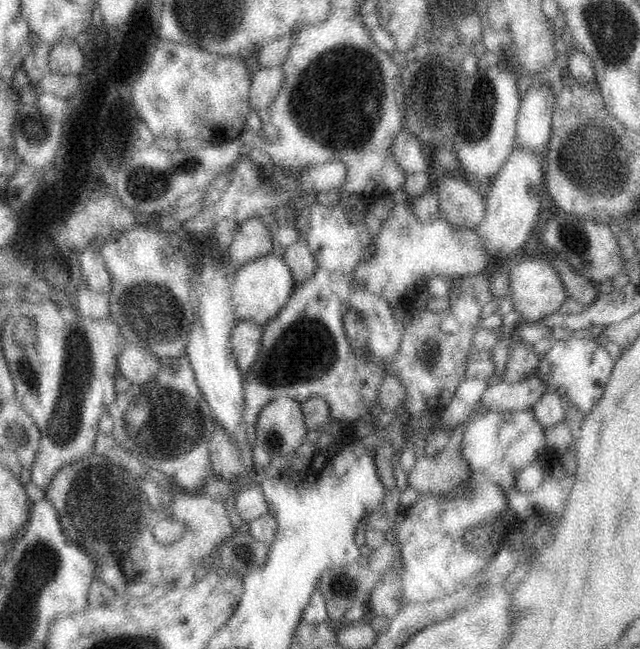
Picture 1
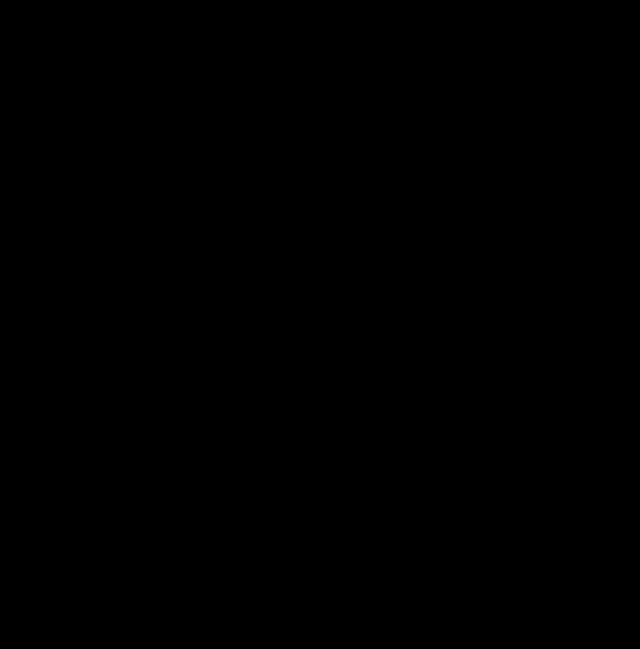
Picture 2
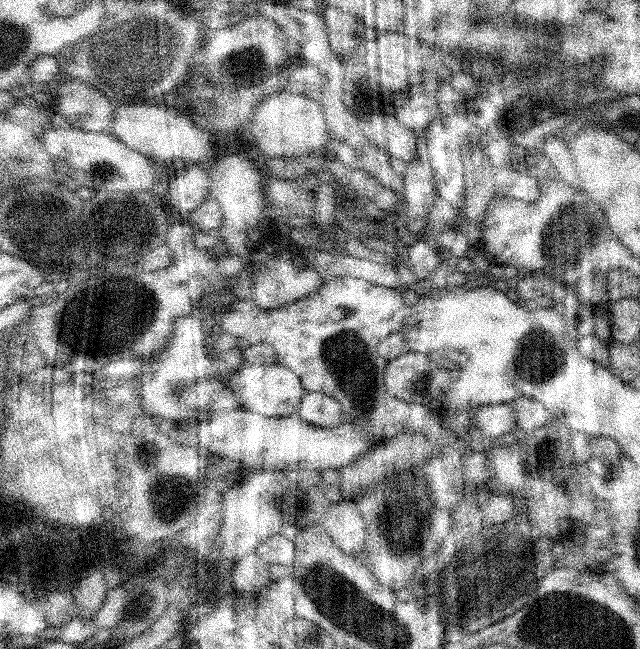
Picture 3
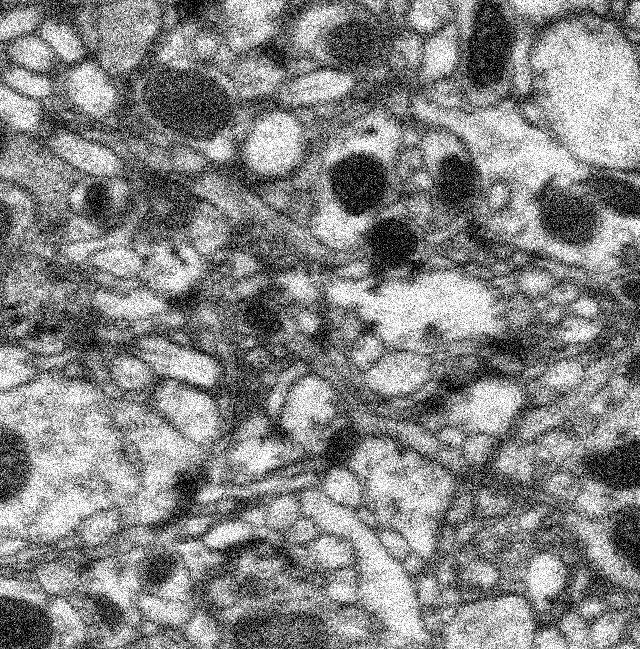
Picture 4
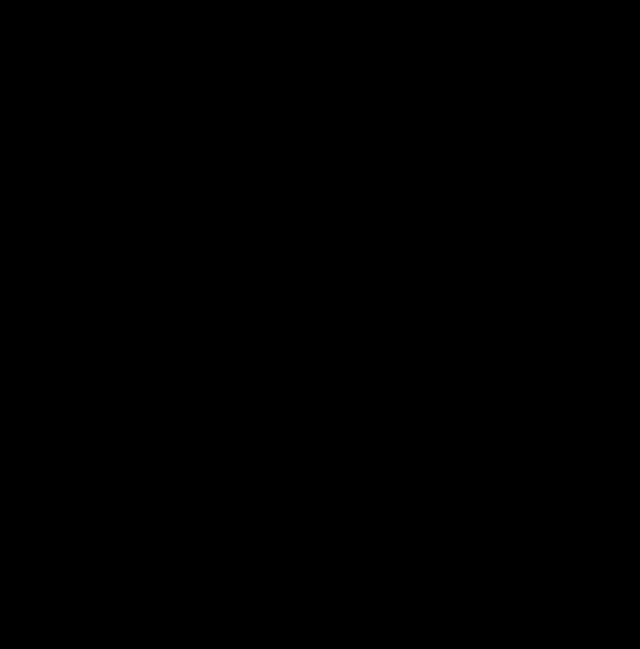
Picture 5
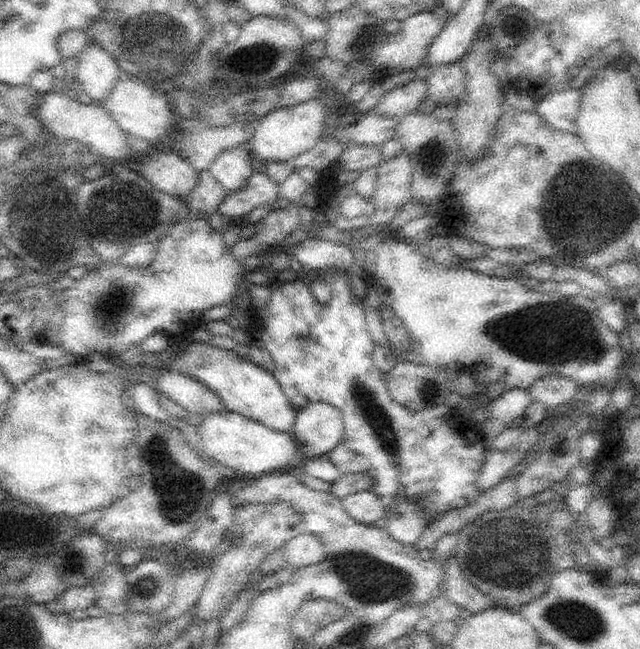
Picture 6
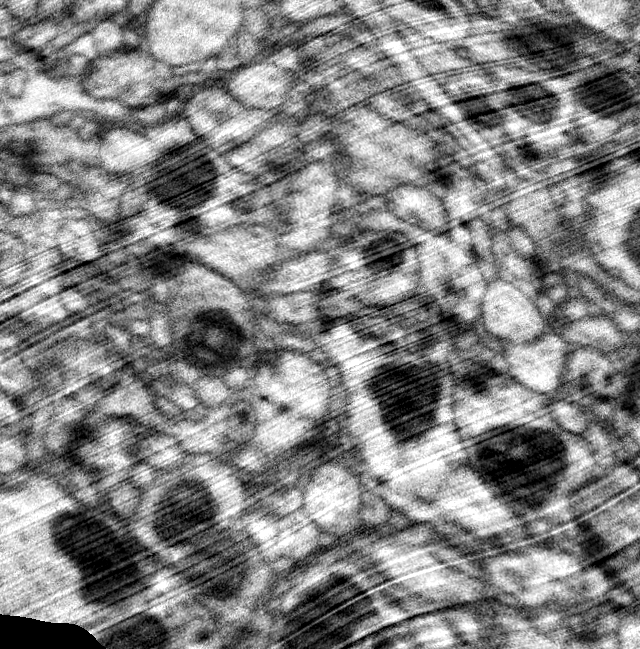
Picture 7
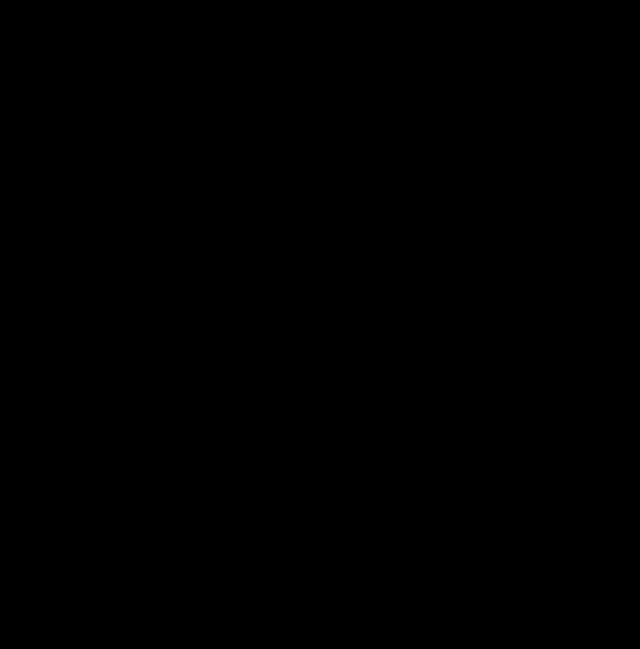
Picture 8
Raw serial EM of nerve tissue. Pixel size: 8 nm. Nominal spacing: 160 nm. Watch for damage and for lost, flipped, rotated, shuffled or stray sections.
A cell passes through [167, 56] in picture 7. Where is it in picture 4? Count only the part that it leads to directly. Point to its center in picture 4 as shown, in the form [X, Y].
[492, 638]

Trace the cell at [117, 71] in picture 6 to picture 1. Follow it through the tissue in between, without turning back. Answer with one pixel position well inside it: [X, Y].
[535, 111]

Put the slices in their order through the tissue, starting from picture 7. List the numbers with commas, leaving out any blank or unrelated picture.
7, 4, 6, 3, 1

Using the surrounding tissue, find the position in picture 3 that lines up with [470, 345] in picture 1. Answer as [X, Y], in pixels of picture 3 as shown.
[357, 196]

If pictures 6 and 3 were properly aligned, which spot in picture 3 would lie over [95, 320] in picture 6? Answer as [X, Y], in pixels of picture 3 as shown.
[85, 330]

